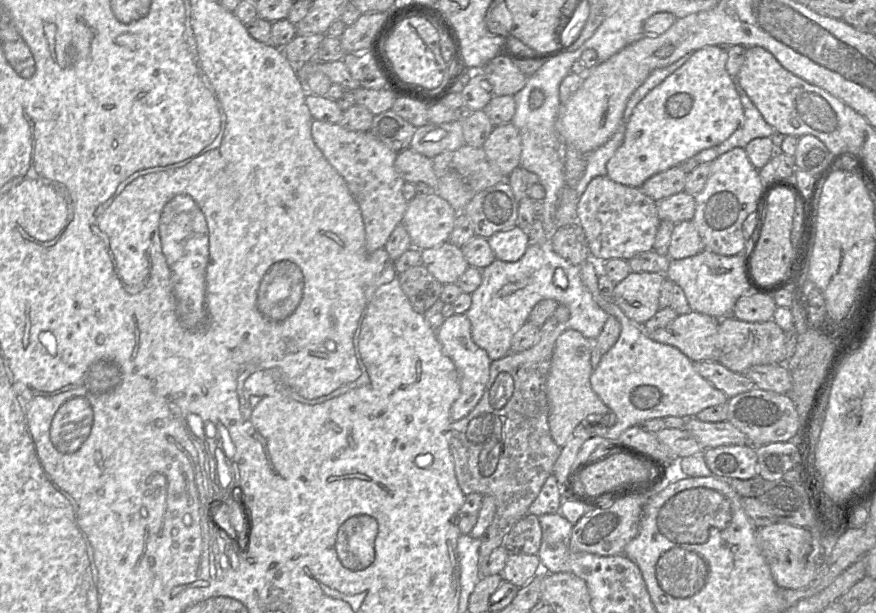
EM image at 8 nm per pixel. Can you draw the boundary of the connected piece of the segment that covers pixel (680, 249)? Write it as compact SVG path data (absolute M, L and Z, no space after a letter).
M691 220L675 224L668 248L671 260L691 257L704 249L700 235Z

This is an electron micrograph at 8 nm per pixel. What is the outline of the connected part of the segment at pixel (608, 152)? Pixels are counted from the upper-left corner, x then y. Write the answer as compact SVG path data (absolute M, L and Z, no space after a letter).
M621 121L616 133L604 145L586 155L585 173L575 187L578 199L593 178L606 175L608 161L624 142L626 125Z

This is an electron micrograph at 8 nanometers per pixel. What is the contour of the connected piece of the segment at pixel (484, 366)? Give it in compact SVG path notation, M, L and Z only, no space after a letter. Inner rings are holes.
M453 314L446 318L436 331L444 353L453 361L460 382L460 396L450 408L452 421L458 421L467 416L482 398L490 378L490 364L492 360L487 352L480 348L472 339L471 322L465 314Z

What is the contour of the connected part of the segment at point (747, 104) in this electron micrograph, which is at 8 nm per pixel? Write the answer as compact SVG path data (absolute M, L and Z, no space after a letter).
M737 76L732 78L743 106L744 123L741 128L736 130L721 144L705 149L694 156L700 164L713 162L716 158L734 148L745 148L754 139L763 137L771 138L772 134L777 131L765 121L745 90L741 87Z

